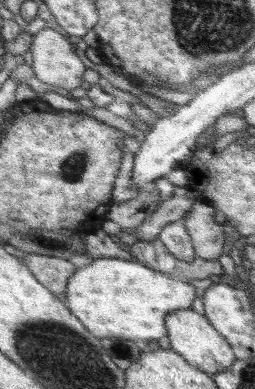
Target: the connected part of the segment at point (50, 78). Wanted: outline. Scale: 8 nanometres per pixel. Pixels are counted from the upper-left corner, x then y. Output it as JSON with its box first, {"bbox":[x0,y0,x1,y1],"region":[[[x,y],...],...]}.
{"bbox":[30,27,85,92],"region":[[[50,27],[32,36],[30,51],[35,76],[45,84],[65,88],[69,92],[80,87],[85,66],[75,54],[71,42]]]}

